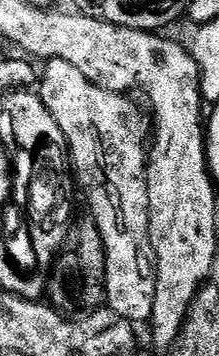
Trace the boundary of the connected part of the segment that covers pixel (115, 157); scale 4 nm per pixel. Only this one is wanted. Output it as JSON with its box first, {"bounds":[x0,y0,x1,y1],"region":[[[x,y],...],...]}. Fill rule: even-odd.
{"bounds":[39,61,157,323],"region":[[[66,61],[44,62],[40,78],[39,96],[51,111],[55,123],[63,131],[69,145],[69,156],[76,180],[85,188],[89,200],[91,220],[97,225],[105,248],[105,300],[108,308],[120,317],[134,323],[148,322],[155,307],[155,278],[157,267],[153,260],[153,248],[149,242],[149,204],[147,203],[147,146],[151,141],[151,121],[146,110],[136,105],[132,96],[100,89],[86,79],[76,67]]]}

